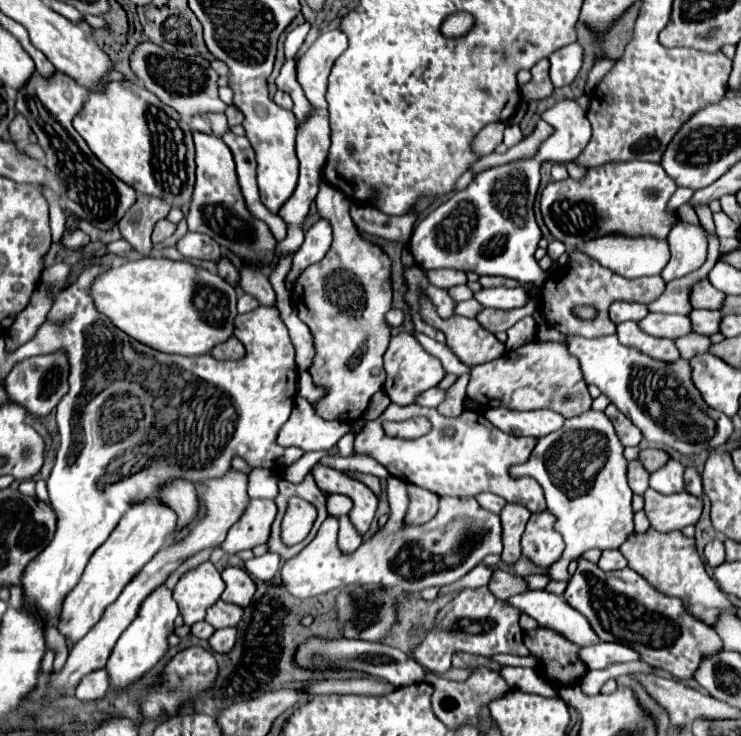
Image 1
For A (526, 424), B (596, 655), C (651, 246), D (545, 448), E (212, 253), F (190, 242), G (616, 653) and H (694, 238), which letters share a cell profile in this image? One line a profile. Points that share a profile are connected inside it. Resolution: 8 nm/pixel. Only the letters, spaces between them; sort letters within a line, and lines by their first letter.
A
B G
C
D
E F
H

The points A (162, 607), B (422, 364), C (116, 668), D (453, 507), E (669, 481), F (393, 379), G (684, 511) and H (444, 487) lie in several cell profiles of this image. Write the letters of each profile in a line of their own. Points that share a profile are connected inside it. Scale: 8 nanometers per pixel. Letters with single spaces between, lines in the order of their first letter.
A C
B F
D
E
G
H

